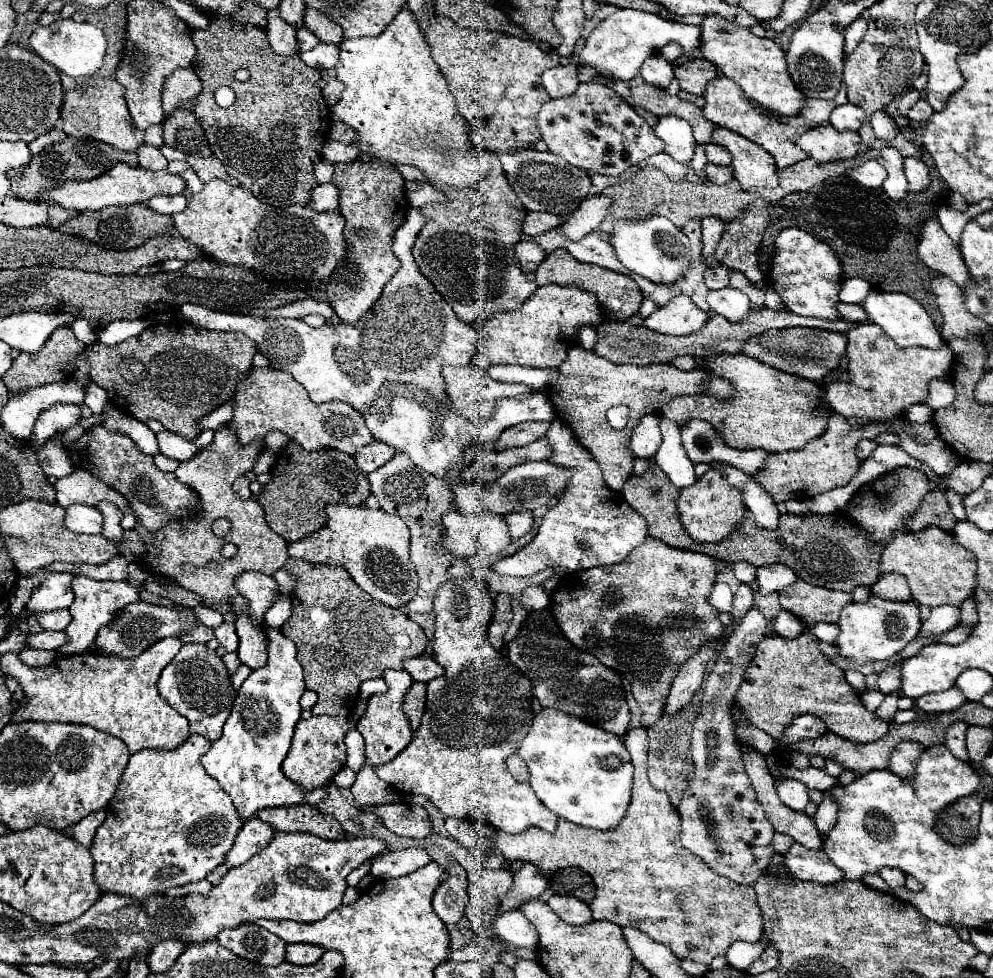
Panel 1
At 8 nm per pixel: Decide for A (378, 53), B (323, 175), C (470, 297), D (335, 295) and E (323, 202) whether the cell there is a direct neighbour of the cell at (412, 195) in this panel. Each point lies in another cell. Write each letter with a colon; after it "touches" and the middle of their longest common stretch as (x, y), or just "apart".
A: touches (434, 186)
B: apart
C: touches (437, 202)
D: touches (405, 195)
E: apart

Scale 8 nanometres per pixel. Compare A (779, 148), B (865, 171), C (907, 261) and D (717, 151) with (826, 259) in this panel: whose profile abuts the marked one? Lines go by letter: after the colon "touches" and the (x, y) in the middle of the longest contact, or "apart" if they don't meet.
A: apart
B: apart
C: touches (820, 241)
D: apart

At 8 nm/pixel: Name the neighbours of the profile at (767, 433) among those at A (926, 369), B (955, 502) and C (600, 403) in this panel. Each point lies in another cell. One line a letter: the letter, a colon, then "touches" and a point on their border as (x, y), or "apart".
A: touches (826, 398)
B: apart
C: touches (676, 397)

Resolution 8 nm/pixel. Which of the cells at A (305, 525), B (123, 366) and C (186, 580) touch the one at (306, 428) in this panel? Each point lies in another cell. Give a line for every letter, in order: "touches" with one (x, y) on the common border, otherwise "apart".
A: touches (319, 448)
B: touches (238, 382)
C: touches (238, 436)

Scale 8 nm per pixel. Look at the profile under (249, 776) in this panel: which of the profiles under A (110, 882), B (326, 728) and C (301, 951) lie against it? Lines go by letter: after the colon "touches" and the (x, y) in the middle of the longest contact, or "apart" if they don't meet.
A: touches (219, 784)
B: touches (284, 760)
C: apart

